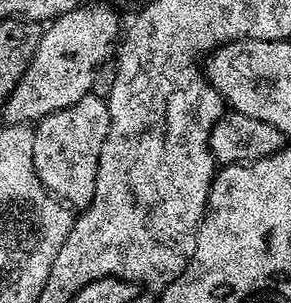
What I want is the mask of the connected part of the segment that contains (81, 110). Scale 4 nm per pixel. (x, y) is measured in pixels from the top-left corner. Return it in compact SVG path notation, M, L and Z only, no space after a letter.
M87 95L74 106L46 114L35 121L34 170L47 192L76 210L83 210L94 198L94 182L98 178L98 158L110 130L110 110L103 96Z

